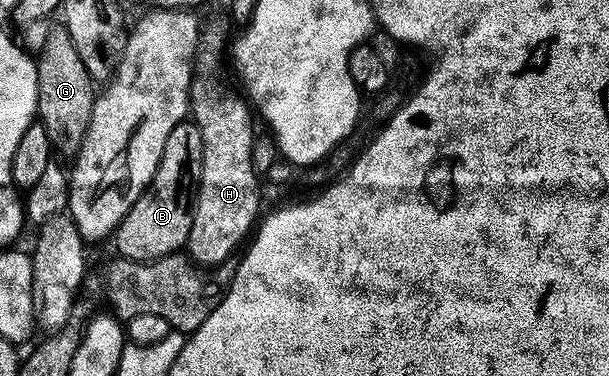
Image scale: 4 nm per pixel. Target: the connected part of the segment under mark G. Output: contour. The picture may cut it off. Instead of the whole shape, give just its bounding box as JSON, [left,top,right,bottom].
[35,28,94,159]

